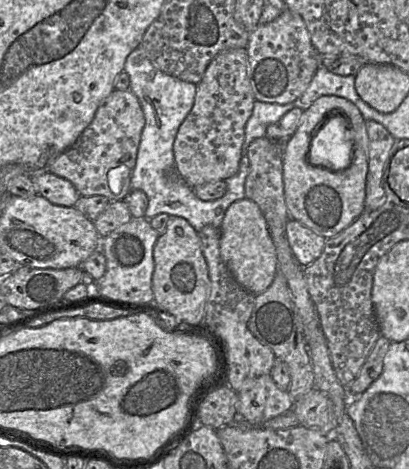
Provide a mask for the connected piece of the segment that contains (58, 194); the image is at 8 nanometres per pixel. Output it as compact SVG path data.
M28 169L37 187L37 195L45 197L53 204L73 207L80 193L67 179L51 173L49 170Z

